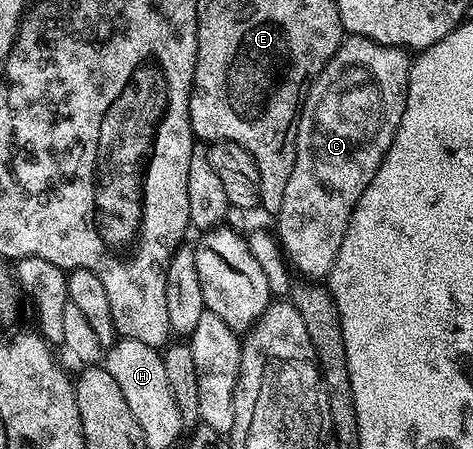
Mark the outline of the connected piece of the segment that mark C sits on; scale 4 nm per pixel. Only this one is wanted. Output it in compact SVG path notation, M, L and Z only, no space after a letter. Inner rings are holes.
M352 35L344 38L343 42L339 44L337 53L333 53L333 57L321 69L321 73L315 76L306 88L305 98L301 104L298 118L299 124L297 125L297 145L295 146L293 174L289 177L289 185L285 185L285 201L281 201L281 209L277 213L277 219L279 219L277 238L284 252L289 256L290 262L294 265L294 268L297 271L299 269L305 274L302 276L311 278L315 281L330 276L331 267L334 265L337 253L341 249L341 241L347 232L347 226L351 220L353 209L357 205L361 193L365 193L369 181L373 181L373 177L377 173L379 166L383 163L383 158L389 149L389 145L393 145L393 137L401 125L401 117L405 113L405 105L407 104L407 82L409 81L410 72L411 59L404 48L383 47L377 41L367 39L363 35Z

